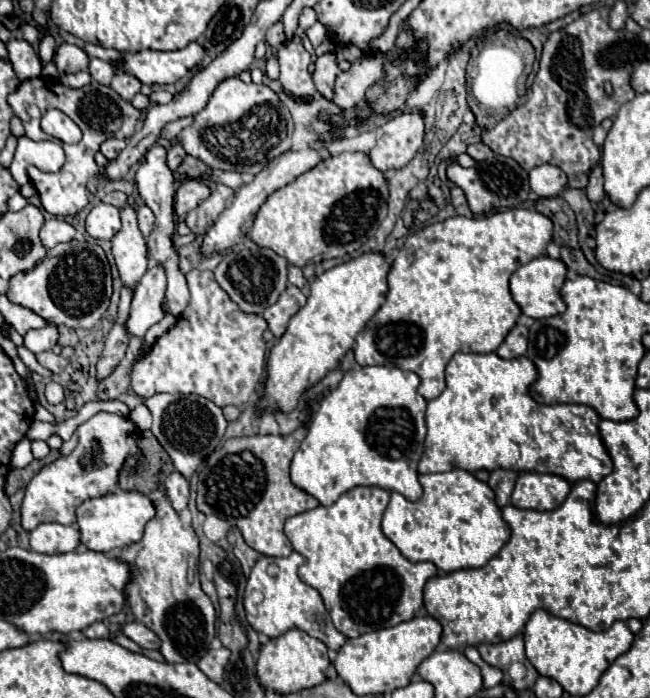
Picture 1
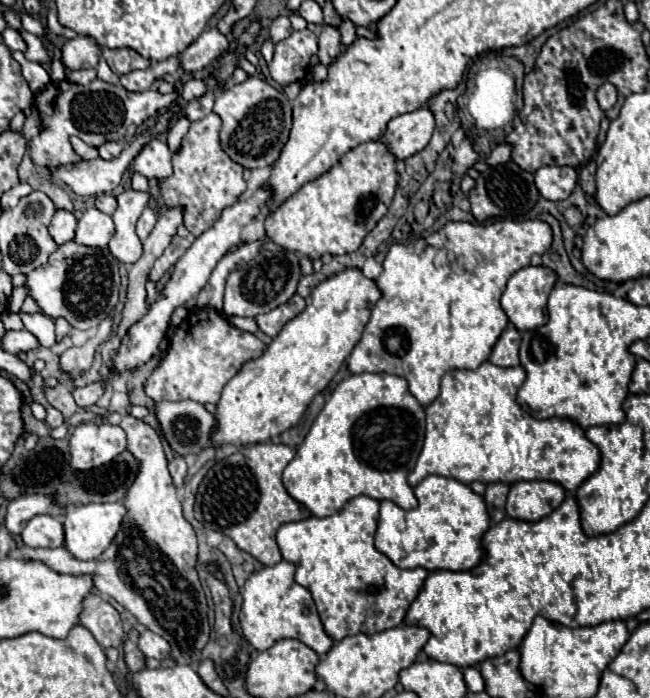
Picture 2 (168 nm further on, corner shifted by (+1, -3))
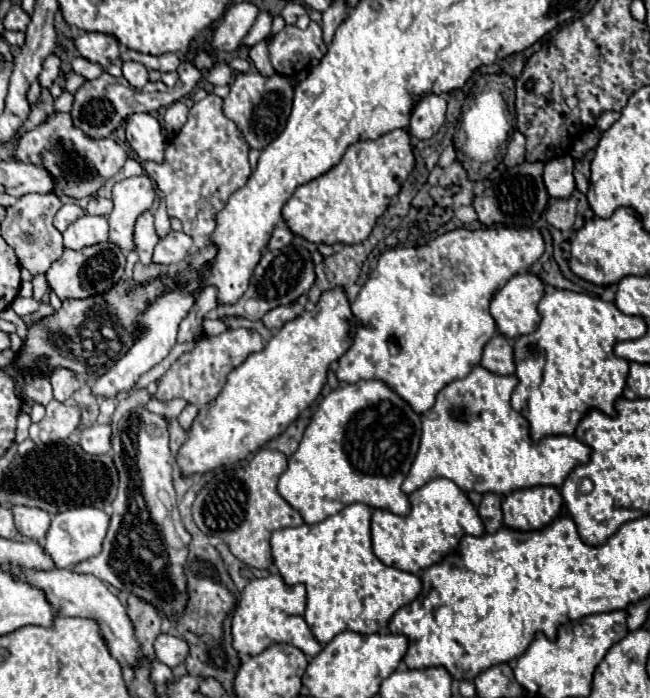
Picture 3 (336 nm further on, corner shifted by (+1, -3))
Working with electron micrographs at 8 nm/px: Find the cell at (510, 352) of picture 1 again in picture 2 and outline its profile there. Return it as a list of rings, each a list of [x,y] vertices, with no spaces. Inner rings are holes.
[[[508,324],[498,342],[492,348],[490,362],[496,366],[518,366],[518,346],[520,346],[520,332]]]

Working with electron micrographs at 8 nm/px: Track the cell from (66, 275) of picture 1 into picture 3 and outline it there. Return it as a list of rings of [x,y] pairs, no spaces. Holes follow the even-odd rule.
[[[112,242],[94,244],[78,252],[64,250],[62,258],[56,260],[46,272],[46,282],[60,300],[70,300],[70,298],[84,300],[86,296],[100,296],[102,292],[108,292],[114,284],[118,284],[118,280],[124,276],[124,264],[126,264],[124,252]]]

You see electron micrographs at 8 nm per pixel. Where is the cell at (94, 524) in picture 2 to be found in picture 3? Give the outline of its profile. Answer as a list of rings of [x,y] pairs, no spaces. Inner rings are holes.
[[[82,506],[82,508],[70,508],[66,512],[60,512],[52,518],[50,530],[44,538],[44,550],[46,554],[52,556],[56,568],[70,568],[86,558],[96,556],[102,550],[108,524],[110,524],[110,516],[102,508]]]

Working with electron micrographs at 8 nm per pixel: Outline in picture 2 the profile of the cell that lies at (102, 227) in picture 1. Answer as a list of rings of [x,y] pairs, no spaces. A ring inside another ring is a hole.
[[[88,208],[82,214],[82,218],[78,220],[74,242],[84,244],[84,246],[94,246],[94,248],[96,246],[106,248],[112,236],[114,236],[112,218],[104,212],[100,212],[98,208]]]

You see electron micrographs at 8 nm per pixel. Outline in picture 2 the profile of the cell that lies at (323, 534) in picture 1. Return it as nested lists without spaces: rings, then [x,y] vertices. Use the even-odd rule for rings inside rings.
[[[356,496],[350,502],[346,502],[342,506],[342,510],[338,510],[332,516],[326,516],[326,518],[310,516],[300,522],[282,524],[276,532],[276,542],[282,552],[282,558],[296,566],[294,580],[300,586],[310,590],[316,610],[318,610],[318,616],[320,616],[320,622],[324,626],[324,632],[332,640],[342,640],[346,636],[360,634],[360,632],[376,634],[376,632],[400,626],[408,606],[414,602],[414,598],[418,596],[418,592],[428,576],[428,572],[424,568],[402,570],[402,568],[394,566],[382,552],[376,550],[374,532],[378,526],[378,508],[380,508],[378,500],[368,498],[368,496]]]

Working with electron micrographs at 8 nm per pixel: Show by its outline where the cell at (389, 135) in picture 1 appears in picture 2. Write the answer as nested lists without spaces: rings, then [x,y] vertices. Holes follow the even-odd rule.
[[[420,108],[408,114],[398,114],[390,120],[384,140],[398,160],[420,152],[432,138],[434,114],[430,108]]]

